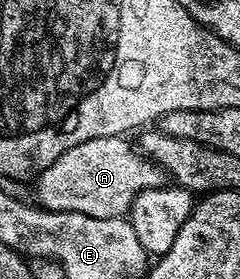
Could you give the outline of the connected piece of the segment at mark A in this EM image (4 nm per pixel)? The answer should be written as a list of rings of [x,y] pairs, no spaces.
[[[125,136],[101,137],[88,139],[88,143],[76,143],[76,147],[68,147],[56,163],[52,163],[41,173],[33,178],[34,197],[39,206],[51,209],[53,213],[79,213],[96,219],[112,219],[123,216],[129,210],[131,203],[138,193],[149,189],[160,189],[167,184],[168,178],[165,171],[154,162],[142,156],[141,152],[132,145]]]

